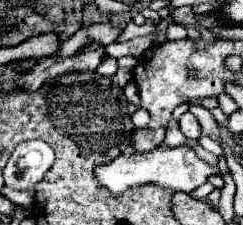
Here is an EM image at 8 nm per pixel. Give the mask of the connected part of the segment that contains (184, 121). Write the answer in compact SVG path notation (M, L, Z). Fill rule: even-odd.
M186 112L186 114L180 118L180 130L182 130L182 134L184 134L188 140L198 140L198 138L200 138L200 124L198 124L198 120L196 120L190 112Z

